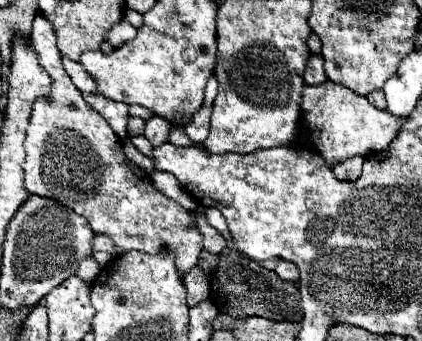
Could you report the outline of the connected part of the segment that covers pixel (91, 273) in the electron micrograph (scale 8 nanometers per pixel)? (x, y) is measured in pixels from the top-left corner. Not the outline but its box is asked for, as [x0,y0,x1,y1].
[76,258,100,282]

